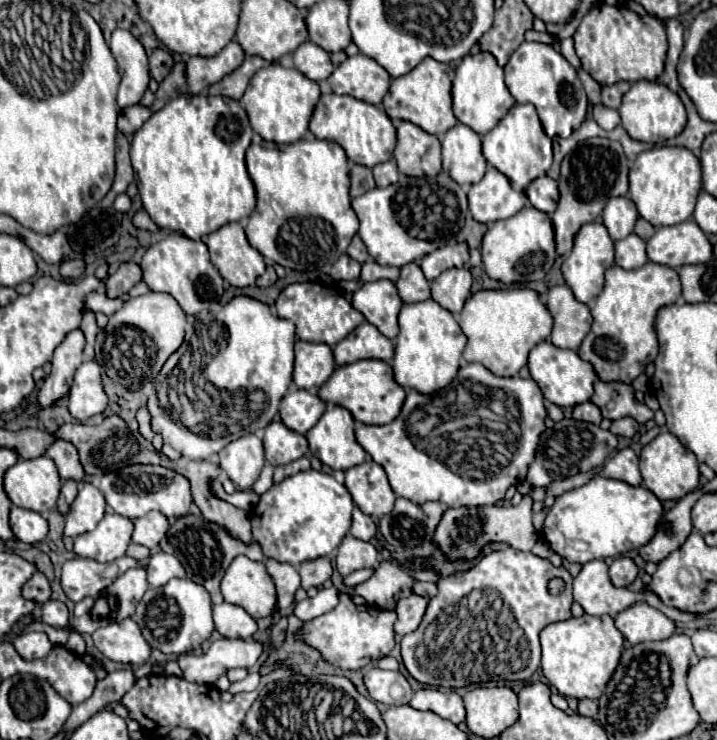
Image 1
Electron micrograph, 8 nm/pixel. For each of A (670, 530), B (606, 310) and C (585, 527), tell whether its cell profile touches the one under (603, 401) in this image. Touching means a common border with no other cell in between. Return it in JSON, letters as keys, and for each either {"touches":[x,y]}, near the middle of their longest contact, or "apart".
{"A":"apart","B":{"touches":[613,381]},"C":"apart"}

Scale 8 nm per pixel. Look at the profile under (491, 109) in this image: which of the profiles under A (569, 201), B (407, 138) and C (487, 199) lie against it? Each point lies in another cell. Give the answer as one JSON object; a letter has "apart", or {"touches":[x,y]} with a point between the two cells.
{"A":"apart","B":"apart","C":"apart"}

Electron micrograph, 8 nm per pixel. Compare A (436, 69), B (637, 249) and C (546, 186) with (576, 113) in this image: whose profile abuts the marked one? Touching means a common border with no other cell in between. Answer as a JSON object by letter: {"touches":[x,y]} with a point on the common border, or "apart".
{"A":"apart","B":"apart","C":"apart"}

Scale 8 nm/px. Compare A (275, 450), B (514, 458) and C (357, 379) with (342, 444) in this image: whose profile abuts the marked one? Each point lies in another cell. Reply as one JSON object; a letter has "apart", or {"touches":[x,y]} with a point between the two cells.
{"A":{"touches":[307,444]},"B":{"touches":[358,442]},"C":{"touches":[346,409]}}

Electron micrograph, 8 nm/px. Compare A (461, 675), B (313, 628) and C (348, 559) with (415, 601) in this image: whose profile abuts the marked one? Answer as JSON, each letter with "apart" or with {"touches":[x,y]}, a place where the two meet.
{"A":{"touches":[420,622]},"B":{"touches":[395,621]},"C":"apart"}

